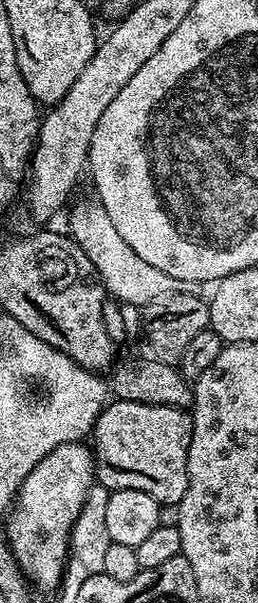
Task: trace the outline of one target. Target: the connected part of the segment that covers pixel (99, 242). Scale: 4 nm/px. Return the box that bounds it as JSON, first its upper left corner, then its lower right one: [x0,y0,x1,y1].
[67,200,218,307]

